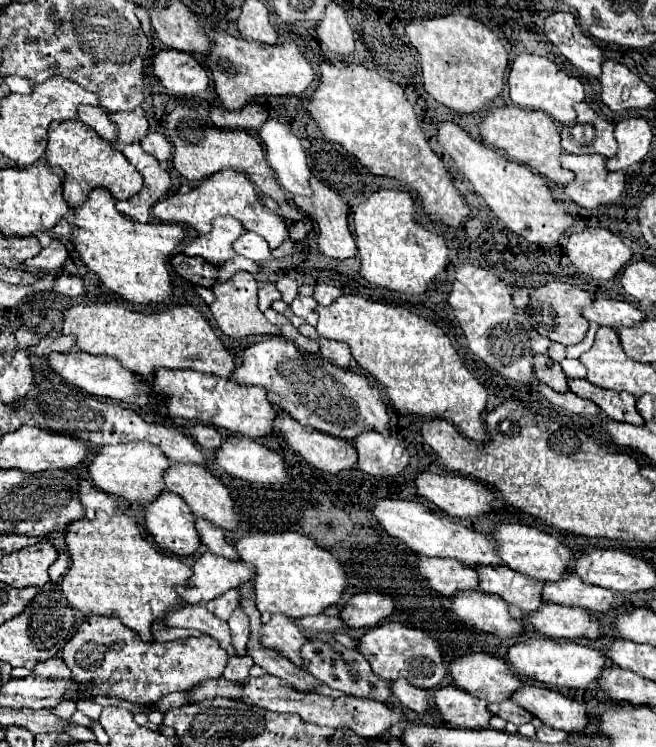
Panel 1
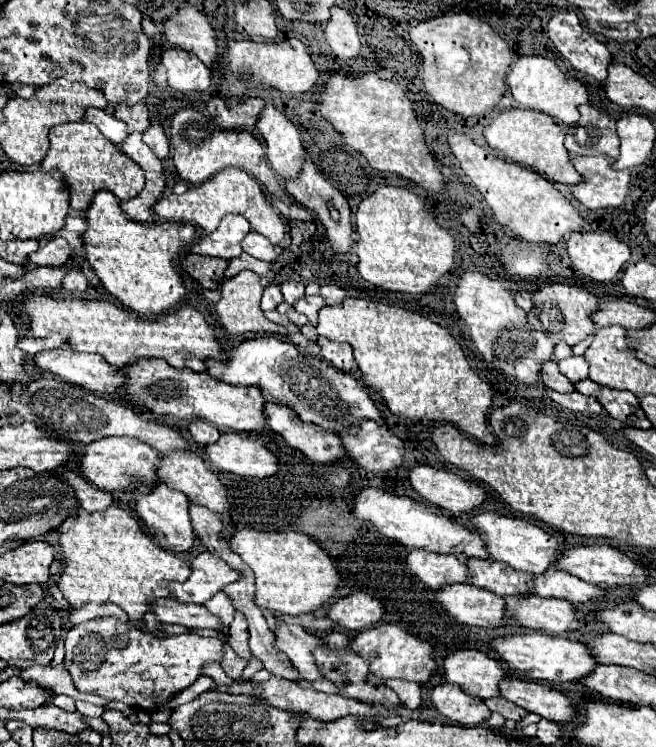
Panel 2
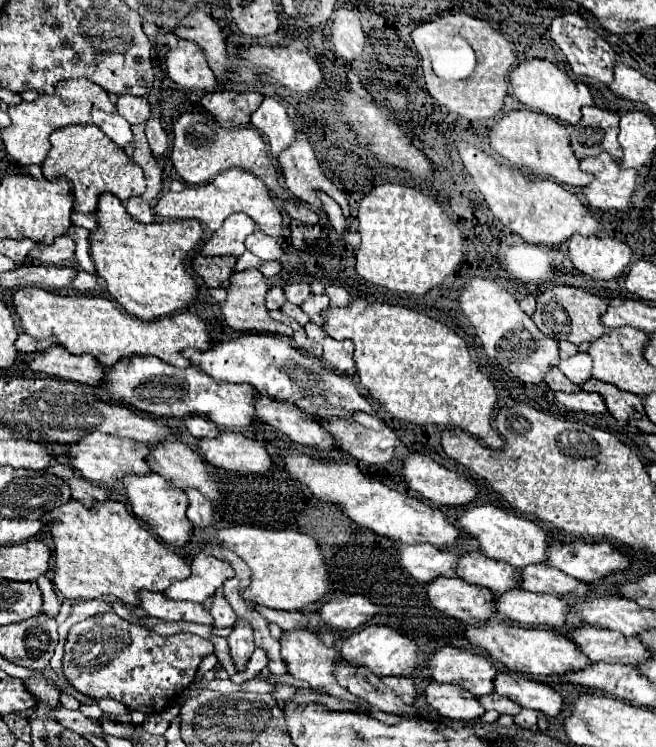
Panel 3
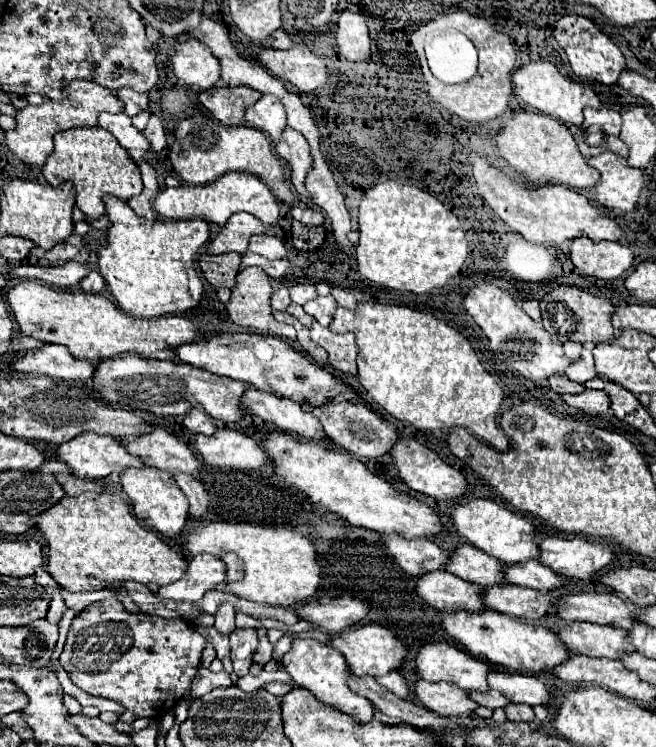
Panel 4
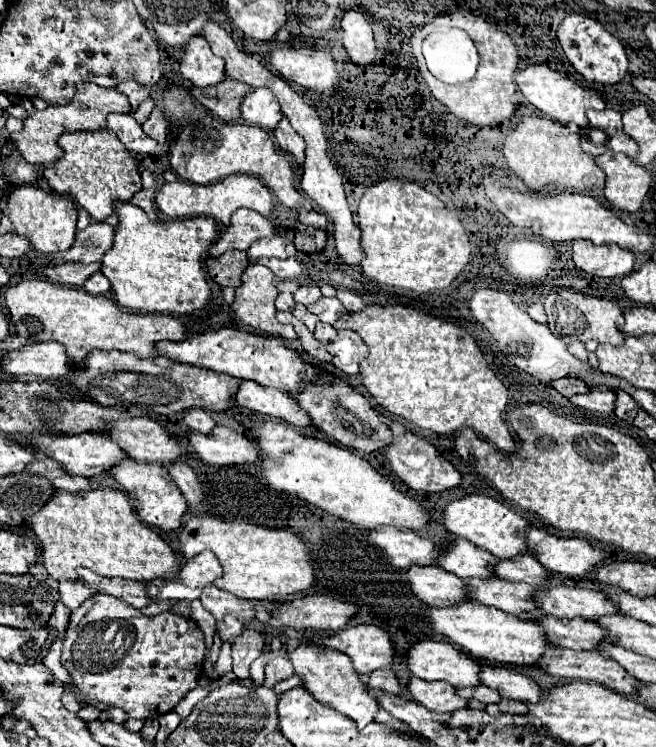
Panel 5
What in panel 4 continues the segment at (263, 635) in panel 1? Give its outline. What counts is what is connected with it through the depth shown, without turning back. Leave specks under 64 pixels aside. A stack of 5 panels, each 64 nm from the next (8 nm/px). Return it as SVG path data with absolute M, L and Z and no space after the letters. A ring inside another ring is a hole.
M292 638L292 648L282 656L282 664L284 664L284 670L294 678L294 682L300 684L302 688L308 688L316 700L354 716L362 724L372 718L372 714L374 714L372 702L368 702L368 698L354 694L348 688L346 680L348 680L350 668L338 650L330 648L328 644L318 642L314 638Z

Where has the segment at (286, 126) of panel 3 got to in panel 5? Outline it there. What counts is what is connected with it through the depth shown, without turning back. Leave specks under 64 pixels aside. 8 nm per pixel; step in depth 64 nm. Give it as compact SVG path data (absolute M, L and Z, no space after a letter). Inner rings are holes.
M256 88L242 102L242 120L252 126L260 126L262 130L274 132L278 122L284 118L280 104L268 88Z

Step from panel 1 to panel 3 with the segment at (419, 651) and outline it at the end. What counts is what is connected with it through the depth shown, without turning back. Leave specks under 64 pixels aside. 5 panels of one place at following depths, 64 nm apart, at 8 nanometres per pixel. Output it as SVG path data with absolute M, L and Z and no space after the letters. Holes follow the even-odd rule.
M366 626L358 632L350 632L336 644L336 650L348 658L350 662L356 662L358 666L366 666L372 670L376 676L412 676L416 668L422 666L420 654L418 654L418 644L398 630L390 626Z

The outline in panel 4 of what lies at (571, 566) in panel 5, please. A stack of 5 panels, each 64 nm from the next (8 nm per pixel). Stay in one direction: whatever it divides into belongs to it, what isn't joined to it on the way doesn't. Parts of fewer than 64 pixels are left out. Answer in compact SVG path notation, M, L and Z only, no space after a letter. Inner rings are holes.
M540 536L538 540L542 550L540 562L566 578L586 580L610 566L614 560L614 554L606 544L592 544L584 538L566 540L556 536Z

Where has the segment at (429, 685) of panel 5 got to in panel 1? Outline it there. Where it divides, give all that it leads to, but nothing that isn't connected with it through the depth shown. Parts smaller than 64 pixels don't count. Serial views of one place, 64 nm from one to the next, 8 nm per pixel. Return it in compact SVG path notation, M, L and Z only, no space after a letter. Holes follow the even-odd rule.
M458 686L438 688L434 700L442 718L456 728L482 730L492 718L492 712L488 710L488 704L484 700L470 696Z

